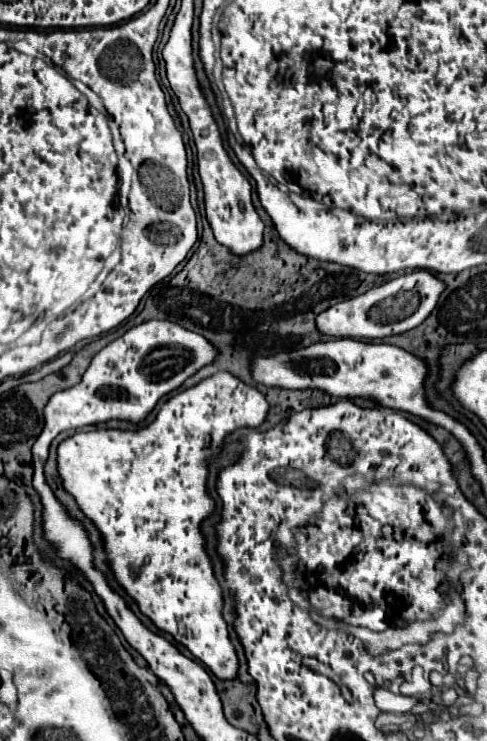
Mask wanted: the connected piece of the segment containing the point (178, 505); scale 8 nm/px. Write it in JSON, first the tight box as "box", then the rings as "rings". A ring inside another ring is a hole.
{"box":[58,371,268,681],"rings":[[[220,371],[204,381],[200,381],[198,385],[190,387],[190,389],[184,389],[180,393],[176,393],[174,397],[170,397],[158,411],[156,419],[140,429],[96,429],[96,431],[80,431],[80,433],[74,433],[72,437],[66,437],[60,445],[58,445],[58,475],[60,475],[60,481],[62,481],[62,487],[66,493],[70,493],[74,497],[74,501],[78,503],[80,511],[84,513],[86,519],[90,519],[96,529],[100,531],[102,535],[102,541],[104,541],[104,547],[106,547],[106,563],[110,567],[110,571],[114,573],[114,579],[118,581],[118,585],[136,601],[138,609],[142,615],[146,615],[148,619],[152,619],[152,623],[162,629],[164,633],[170,633],[180,645],[184,645],[198,661],[202,661],[202,665],[212,673],[216,675],[218,679],[222,681],[234,681],[238,677],[238,655],[236,655],[236,649],[230,641],[230,633],[228,633],[228,623],[224,621],[224,591],[222,587],[218,585],[216,577],[214,577],[214,569],[212,569],[212,561],[206,553],[206,539],[204,539],[204,533],[200,529],[202,521],[206,517],[212,515],[214,507],[216,507],[216,501],[208,495],[206,491],[206,479],[208,479],[208,465],[210,465],[210,459],[214,455],[220,455],[222,449],[224,449],[224,439],[226,435],[234,433],[236,429],[240,427],[260,427],[264,421],[266,421],[266,415],[268,415],[268,401],[264,399],[264,395],[256,389],[256,387],[250,387],[250,385],[244,385],[240,379],[236,379],[232,373],[226,373],[226,371]]]}

